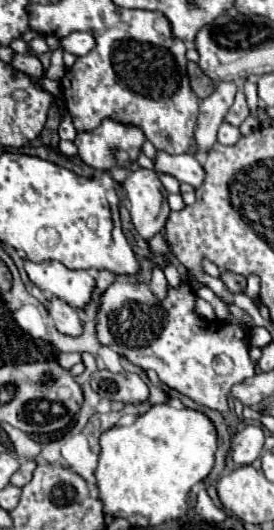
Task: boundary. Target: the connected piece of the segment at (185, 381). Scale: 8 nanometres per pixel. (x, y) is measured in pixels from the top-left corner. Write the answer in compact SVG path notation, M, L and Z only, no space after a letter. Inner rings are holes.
M183 280L177 288L169 286L169 288L167 288L167 296L165 296L163 300L159 300L159 298L149 290L149 284L119 284L119 282L115 282L115 284L111 284L111 286L101 294L101 306L99 306L97 316L95 316L97 340L99 340L103 346L109 346L111 350L115 350L115 352L119 352L121 356L125 356L131 364L139 366L141 370L145 370L145 372L155 372L155 374L159 376L159 380L161 380L163 384L167 384L171 390L177 390L179 394L191 398L193 402L203 404L203 406L207 406L207 408L213 408L213 410L221 412L223 416L227 416L227 414L229 414L229 404L225 404L227 392L231 390L233 384L237 384L237 382L241 382L241 380L245 380L245 378L251 378L251 376L255 374L253 362L249 360L249 354L247 354L247 348L249 348L249 342L247 342L247 338L249 338L249 328L247 328L247 326L249 326L249 318L243 320L243 324L215 324L215 328L209 328L209 322L205 322L203 318L197 316L197 312L195 312L195 300L197 300L197 294L195 294L195 290L189 286L189 282L185 282L185 280Z

